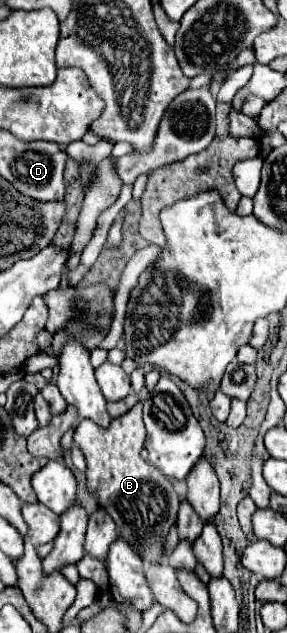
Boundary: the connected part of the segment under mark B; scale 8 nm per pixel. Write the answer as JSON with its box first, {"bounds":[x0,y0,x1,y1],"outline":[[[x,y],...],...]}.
{"bounds":[73,405,181,565],"outline":[[[135,405],[125,417],[113,419],[109,429],[101,429],[99,425],[93,425],[93,421],[81,421],[75,429],[73,441],[83,451],[87,461],[87,489],[97,497],[99,507],[111,515],[121,539],[127,541],[143,561],[149,565],[159,565],[165,557],[167,533],[177,523],[181,499],[173,487],[173,481],[141,459],[141,449],[145,443],[141,407],[143,405]]]}

